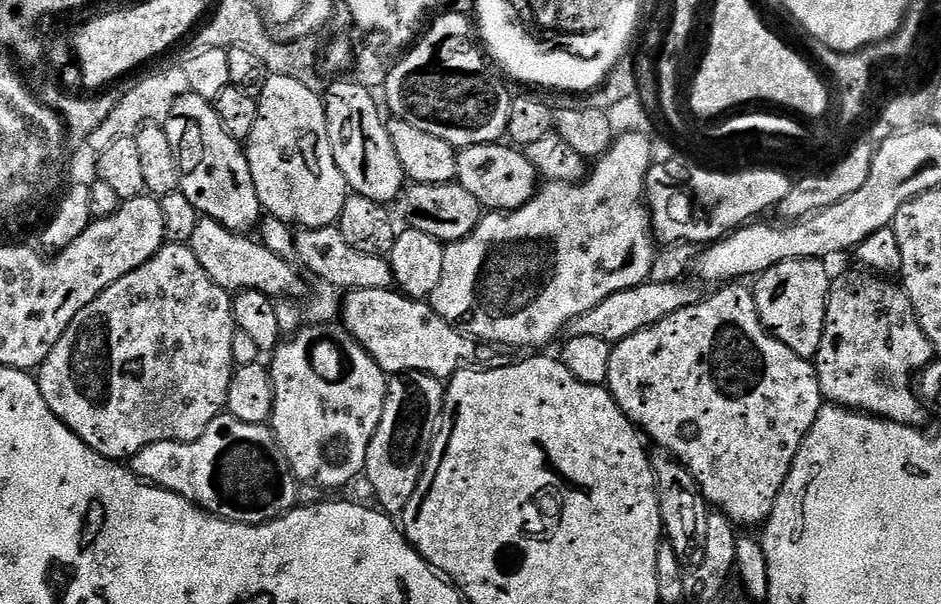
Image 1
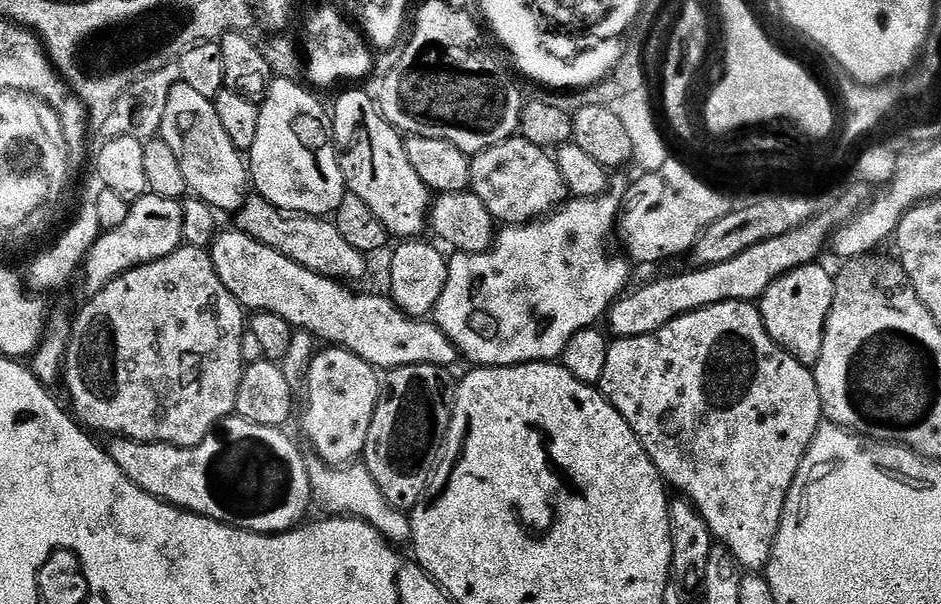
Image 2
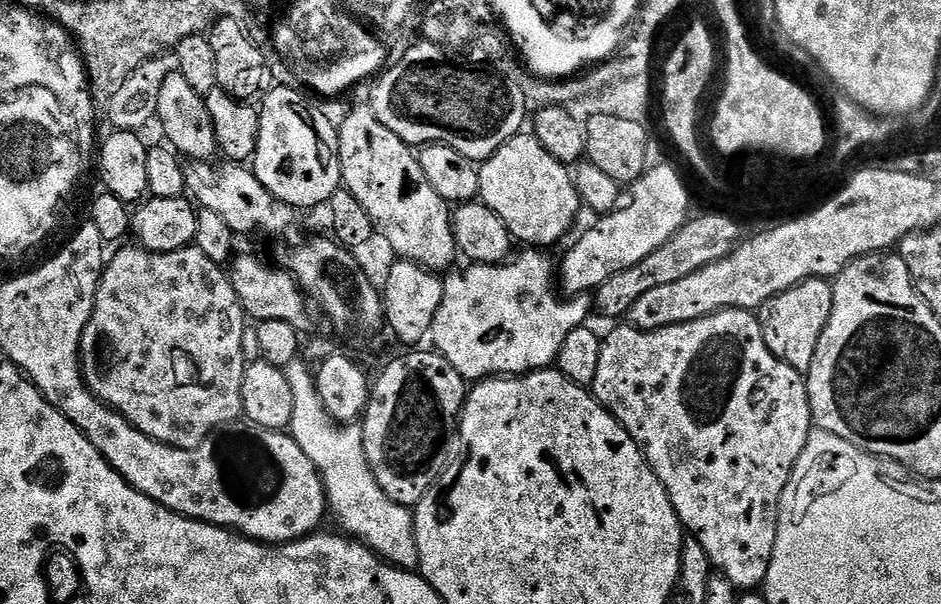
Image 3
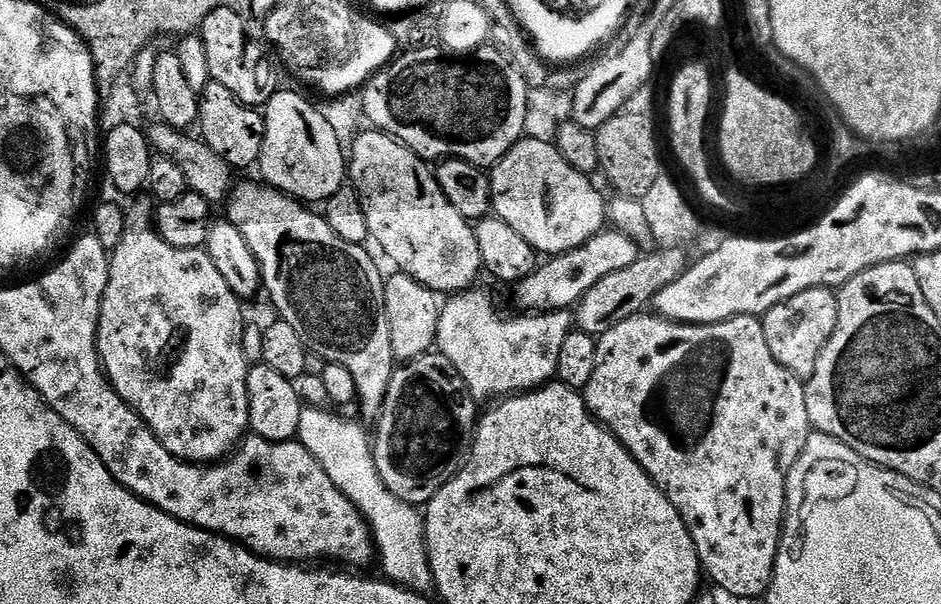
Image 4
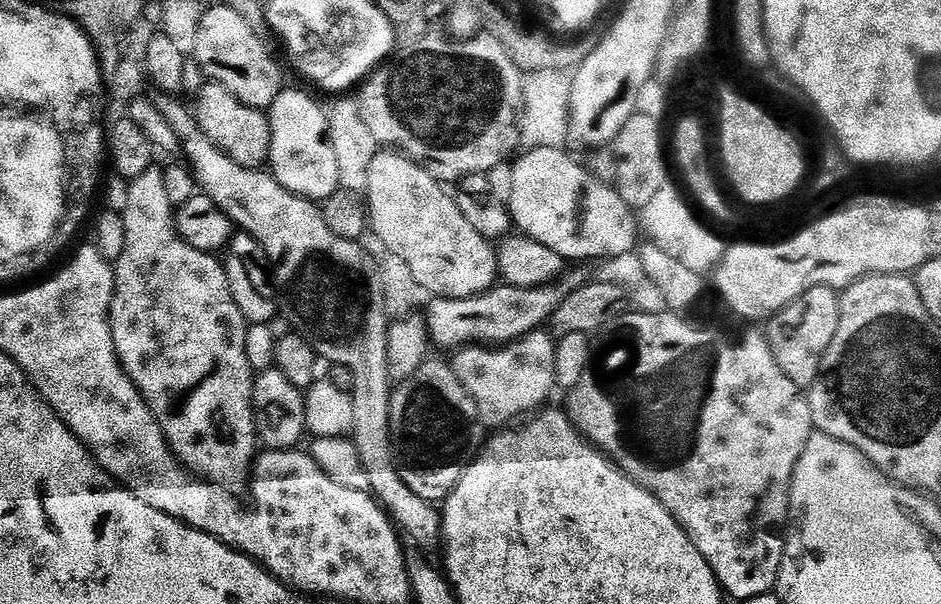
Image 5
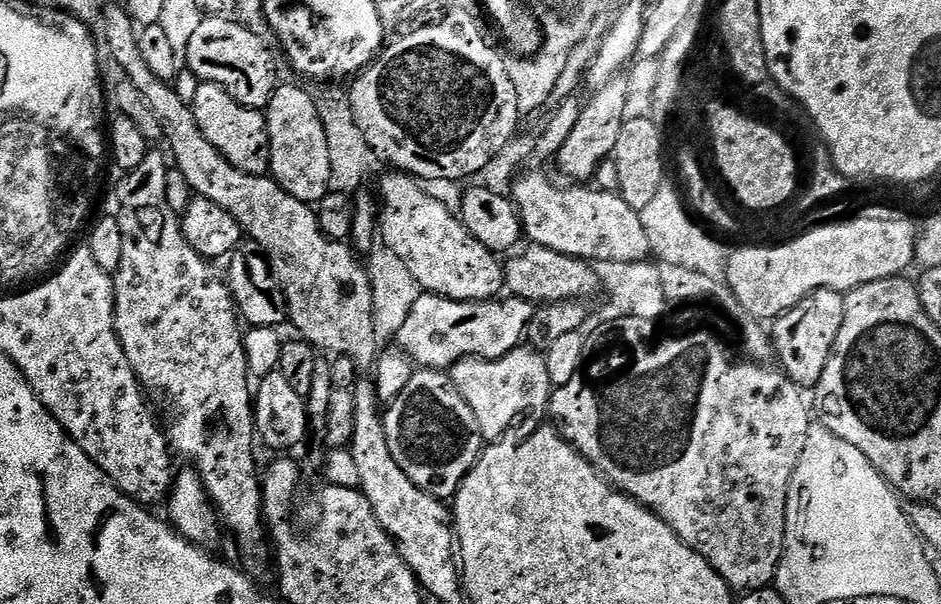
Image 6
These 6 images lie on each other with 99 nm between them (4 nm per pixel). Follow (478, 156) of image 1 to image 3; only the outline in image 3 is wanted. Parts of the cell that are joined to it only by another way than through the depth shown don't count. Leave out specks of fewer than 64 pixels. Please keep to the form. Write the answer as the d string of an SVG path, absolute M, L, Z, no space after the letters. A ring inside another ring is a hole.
M518 134L512 140L506 141L506 143L499 148L499 150L494 153L493 156L489 158L489 160L483 161L480 164L480 195L479 199L482 203L487 206L490 210L494 210L494 214L498 214L498 218L502 218L502 222L506 222L506 226L510 230L510 234L512 235L513 241L519 242L520 240L524 243L524 246L535 246L540 250L548 250L551 249L551 244L556 244L560 239L563 238L564 235L567 234L568 231L571 230L572 227L576 224L576 215L579 212L582 212L582 201L580 199L580 192L576 189L576 182L573 176L573 173L569 171L565 165L560 164L559 161L555 160L551 154L549 154L542 145L540 145L539 141L532 134Z

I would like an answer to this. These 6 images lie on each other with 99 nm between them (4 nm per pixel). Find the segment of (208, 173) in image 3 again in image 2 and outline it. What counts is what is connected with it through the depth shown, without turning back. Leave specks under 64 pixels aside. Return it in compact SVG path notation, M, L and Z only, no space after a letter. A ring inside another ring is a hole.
M252 194L245 199L239 212L235 213L234 220L235 227L250 234L250 238L270 246L270 250L278 250L278 254L286 254L286 258L298 262L298 266L306 266L306 270L314 270L331 280L353 282L362 279L368 272L369 257L354 250L354 246L350 246L350 242L338 234L338 226L331 219L287 212L266 202L266 198L259 194Z

